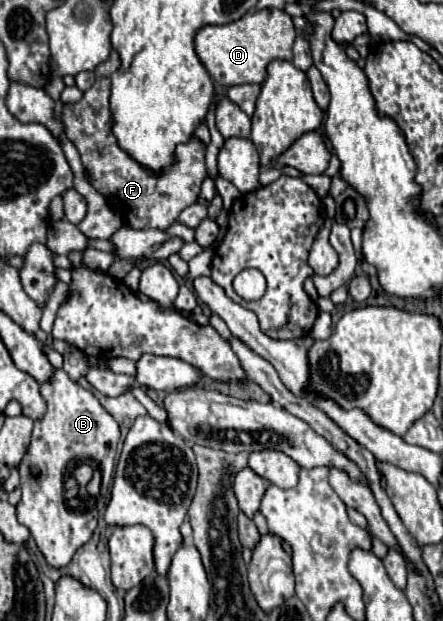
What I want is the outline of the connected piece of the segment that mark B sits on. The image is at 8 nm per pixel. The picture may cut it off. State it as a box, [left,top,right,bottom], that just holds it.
[17,368,119,570]

